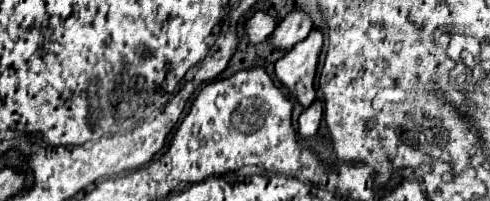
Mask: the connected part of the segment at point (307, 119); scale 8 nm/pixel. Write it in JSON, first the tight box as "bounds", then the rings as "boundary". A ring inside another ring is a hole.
{"bounds":[299,100,323,138],"boundary":[[[315,100],[301,116],[299,116],[299,134],[303,138],[311,138],[315,136],[319,124],[323,118],[323,104],[319,100]]]}

